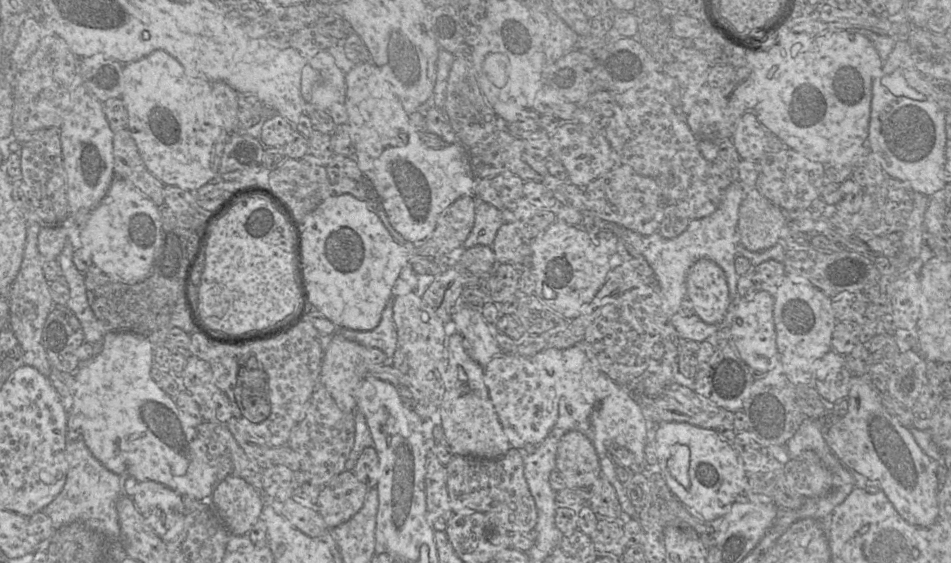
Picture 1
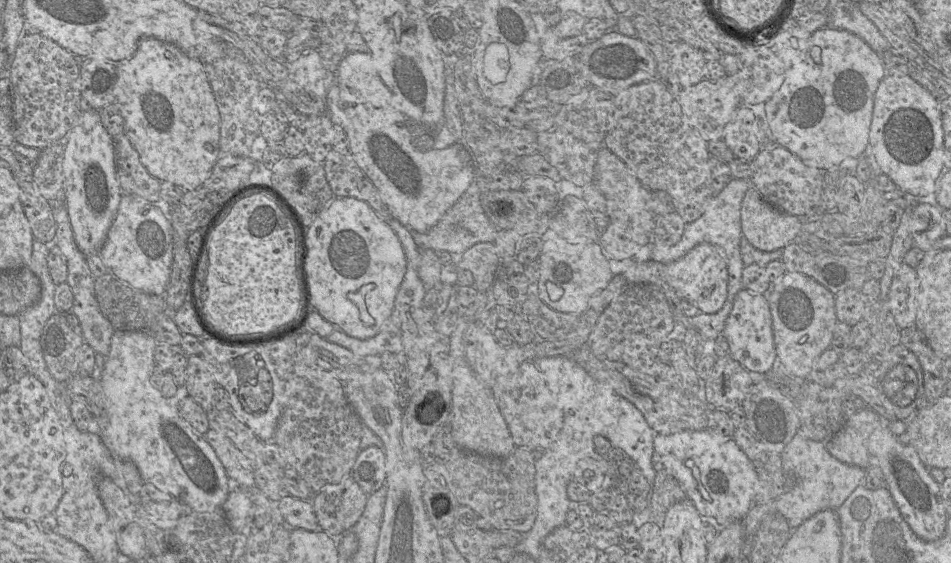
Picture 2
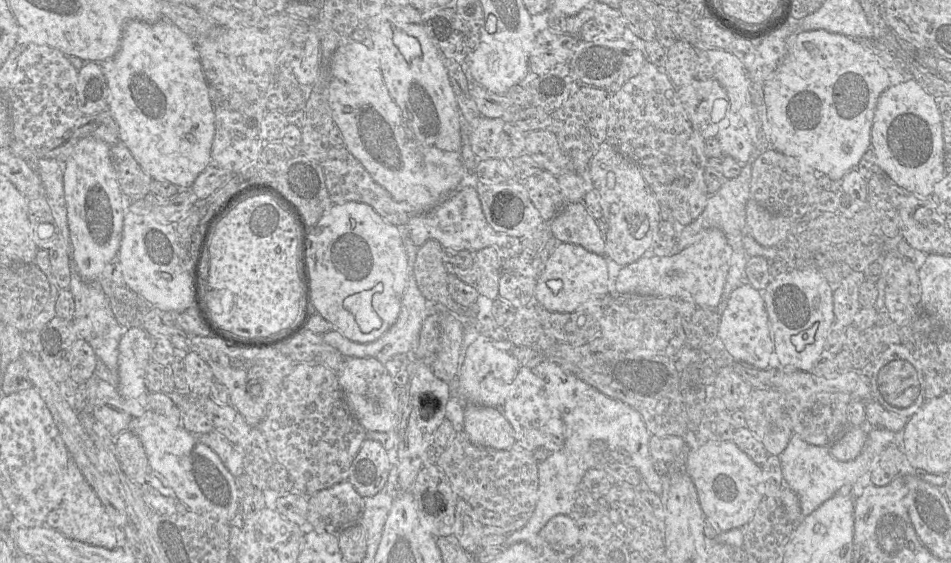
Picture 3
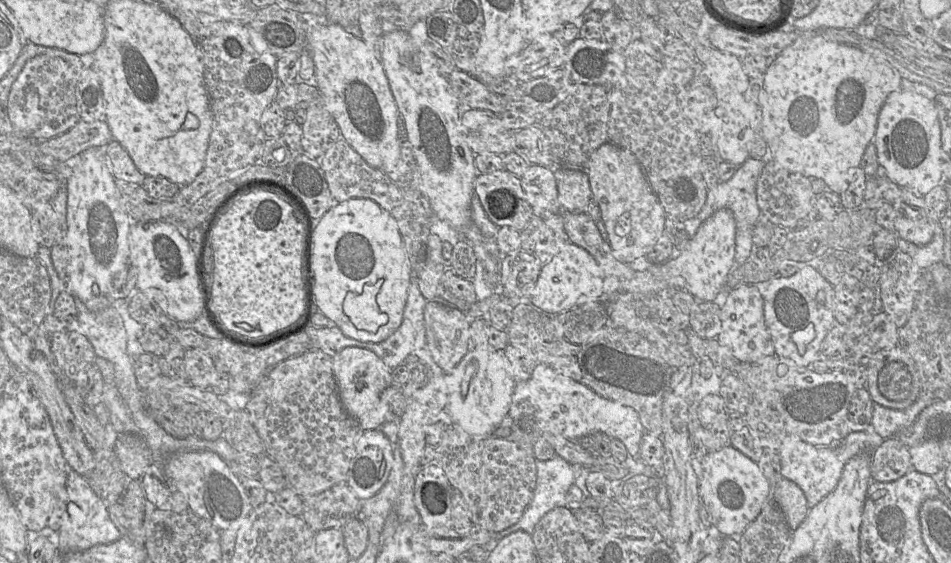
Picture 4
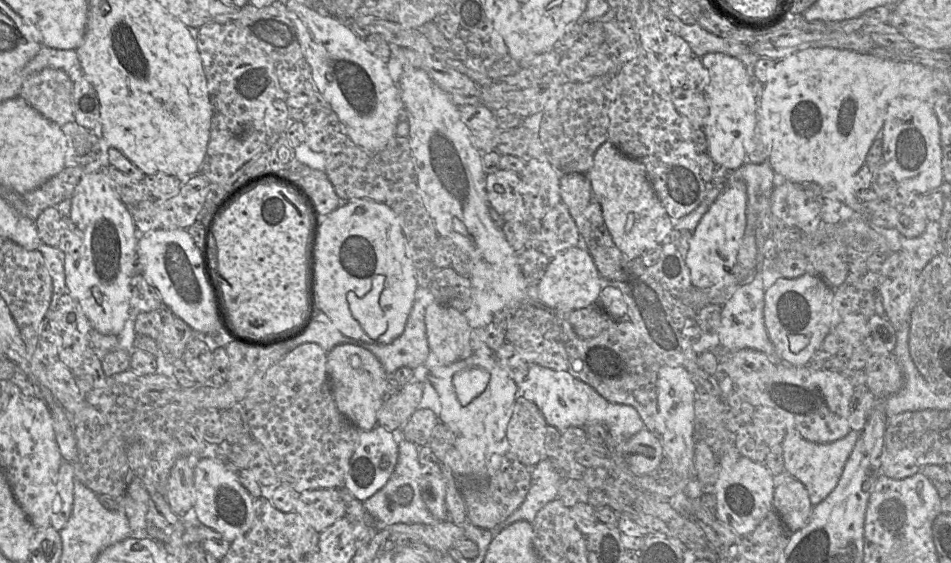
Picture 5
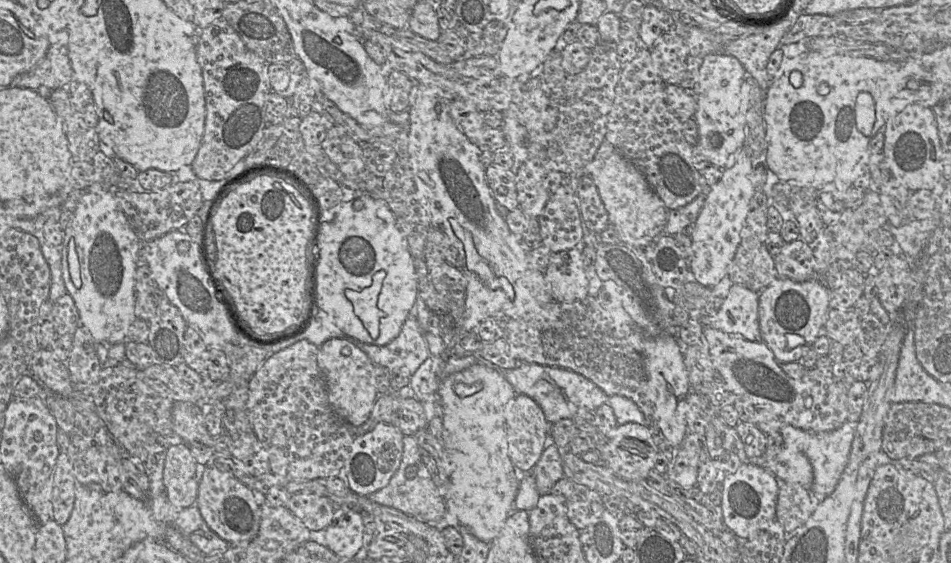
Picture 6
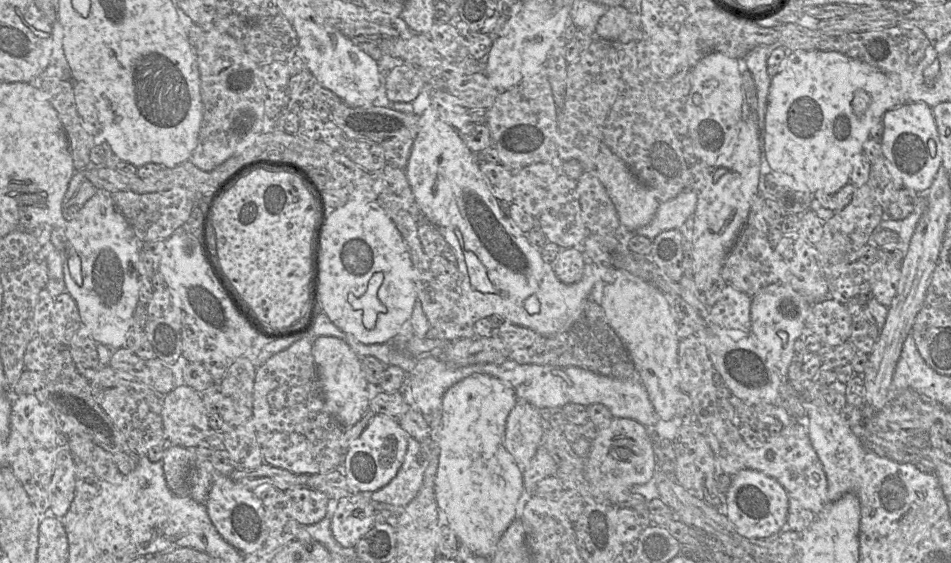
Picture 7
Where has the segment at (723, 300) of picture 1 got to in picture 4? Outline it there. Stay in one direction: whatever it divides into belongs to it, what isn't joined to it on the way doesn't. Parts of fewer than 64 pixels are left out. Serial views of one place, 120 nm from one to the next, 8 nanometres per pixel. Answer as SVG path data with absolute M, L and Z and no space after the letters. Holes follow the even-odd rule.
M726 208L716 211L700 225L683 251L676 251L664 263L637 271L631 279L620 279L621 290L647 294L666 291L667 288L680 288L688 291L698 301L714 302L718 293L725 286L735 263L736 228L733 236L732 228L730 211Z

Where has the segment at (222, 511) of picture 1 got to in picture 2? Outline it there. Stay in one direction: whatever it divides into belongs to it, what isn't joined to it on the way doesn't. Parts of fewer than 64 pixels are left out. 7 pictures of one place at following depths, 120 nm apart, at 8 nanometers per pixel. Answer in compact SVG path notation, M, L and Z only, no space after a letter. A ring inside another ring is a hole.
M246 489L230 490L221 510L234 532L250 534L250 510L252 505Z

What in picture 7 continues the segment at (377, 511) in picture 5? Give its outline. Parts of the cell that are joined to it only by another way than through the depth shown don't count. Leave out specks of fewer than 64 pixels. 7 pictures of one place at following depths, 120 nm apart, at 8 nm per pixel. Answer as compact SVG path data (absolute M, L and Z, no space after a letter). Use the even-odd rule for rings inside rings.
M409 434L407 440L406 454L398 473L385 487L371 494L375 504L405 507L420 491L427 460L420 454L421 442Z

